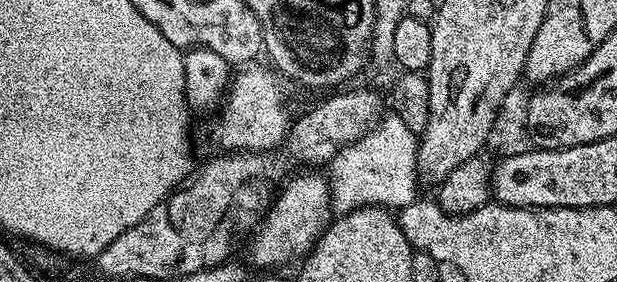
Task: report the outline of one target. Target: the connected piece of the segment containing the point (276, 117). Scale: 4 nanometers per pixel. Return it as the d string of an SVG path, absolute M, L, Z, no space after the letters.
M252 64L244 70L240 75L231 79L226 93L222 99L222 105L219 107L218 115L220 119L216 122L216 138L220 141L219 149L224 152L266 152L275 142L284 142L288 137L288 128L290 125L290 117L284 111L284 94L280 91L280 86L272 78L273 71L271 69L263 70L262 67L256 66L260 64Z

